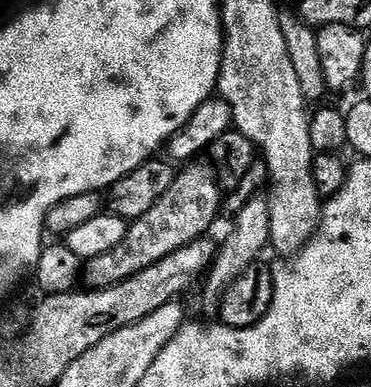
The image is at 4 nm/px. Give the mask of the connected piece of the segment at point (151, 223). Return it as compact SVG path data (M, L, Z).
M188 164L177 173L174 184L146 212L146 216L136 219L129 225L126 236L118 248L110 248L110 252L102 252L102 256L94 256L87 259L86 272L88 268L89 290L105 290L114 284L122 284L122 280L130 280L130 276L138 276L142 268L150 268L150 264L158 264L166 256L178 252L191 242L201 241L204 234L212 226L216 213L220 210L221 187L218 185L217 177L200 164Z

